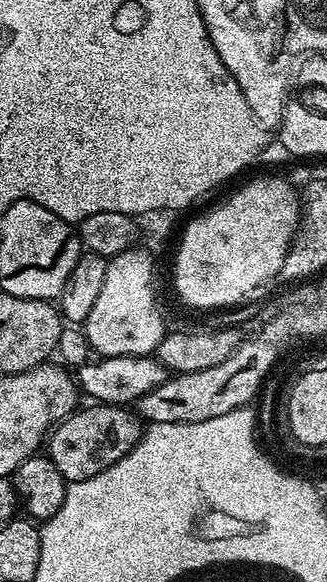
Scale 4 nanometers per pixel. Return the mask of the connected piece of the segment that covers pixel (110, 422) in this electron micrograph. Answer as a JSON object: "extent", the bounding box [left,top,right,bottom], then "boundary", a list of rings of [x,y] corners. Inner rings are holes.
{"extent":[47,406,143,484],"boundary":[[[96,406],[97,407],[89,407],[86,411],[84,411],[84,409],[74,411],[68,419],[61,420],[56,427],[48,432],[47,447],[49,443],[49,451],[47,450],[47,458],[55,465],[55,469],[59,469],[59,473],[65,478],[66,484],[87,481],[91,477],[103,473],[108,467],[119,462],[124,455],[131,453],[131,449],[134,445],[141,440],[143,434],[142,420],[138,418],[128,406]]]}

